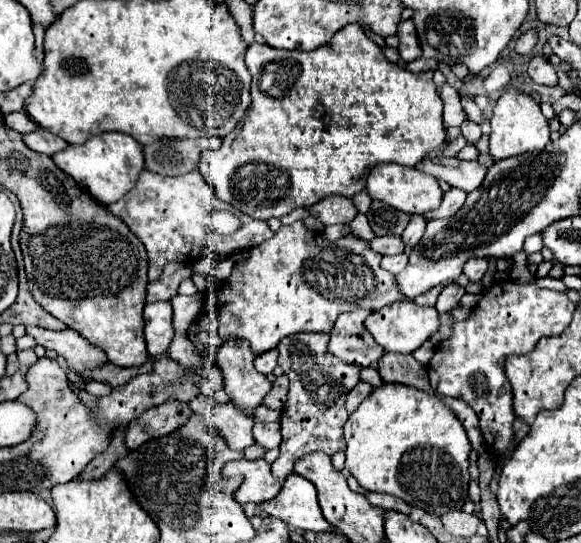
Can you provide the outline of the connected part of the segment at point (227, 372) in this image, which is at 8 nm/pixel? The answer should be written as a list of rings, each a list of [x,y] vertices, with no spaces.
[[[227,340],[219,348],[219,368],[225,392],[235,408],[247,416],[253,416],[273,386],[267,376],[255,370],[253,360],[255,354],[247,340]]]

